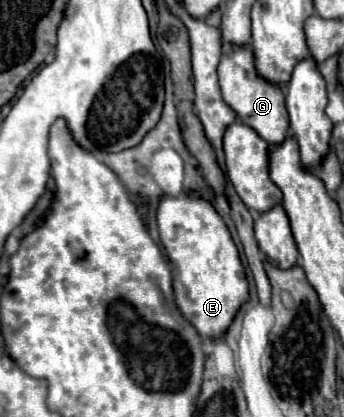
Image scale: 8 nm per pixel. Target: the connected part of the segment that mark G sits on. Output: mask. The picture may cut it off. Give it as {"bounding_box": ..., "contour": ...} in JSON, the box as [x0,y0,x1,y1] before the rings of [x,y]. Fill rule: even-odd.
{"bounding_box":[219,44,289,144],"contour":[[[227,44],[219,62],[219,84],[223,92],[223,100],[237,112],[243,124],[257,130],[257,134],[269,144],[279,144],[289,134],[289,118],[285,108],[285,96],[279,84],[267,82],[255,70],[255,56],[249,46]]]}

